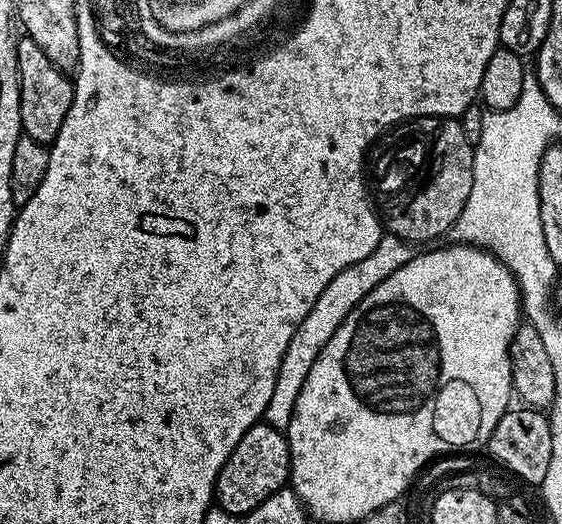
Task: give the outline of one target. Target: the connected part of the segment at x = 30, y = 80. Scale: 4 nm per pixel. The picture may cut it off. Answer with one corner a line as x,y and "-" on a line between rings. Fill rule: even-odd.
28,36
22,37
19,44
19,84
23,92
24,137
36,142
53,143
59,136
59,128
63,128
63,120
67,120
67,112
71,108
73,82
66,71
55,68
55,64
47,60
39,44
35,44
35,40

